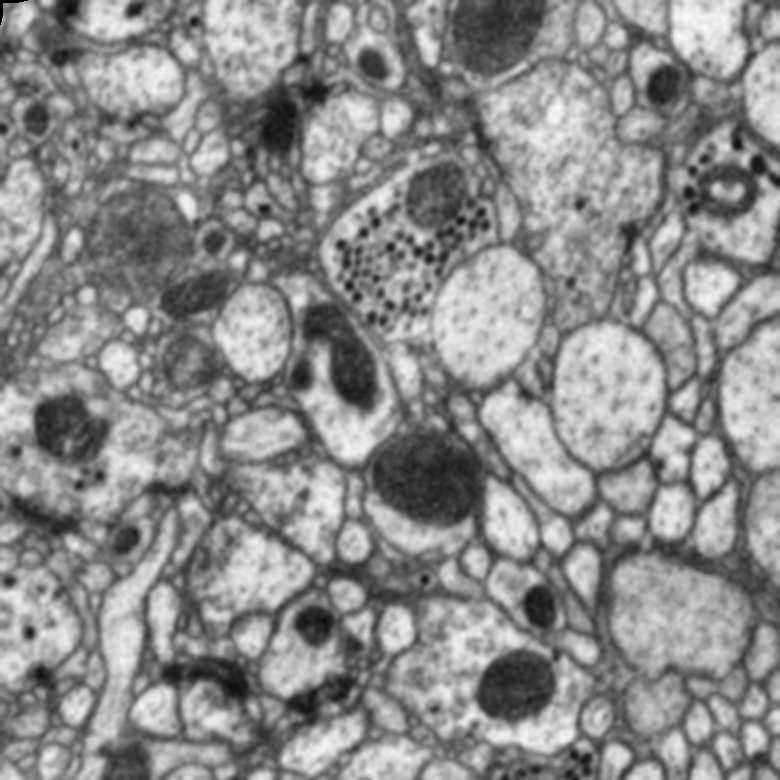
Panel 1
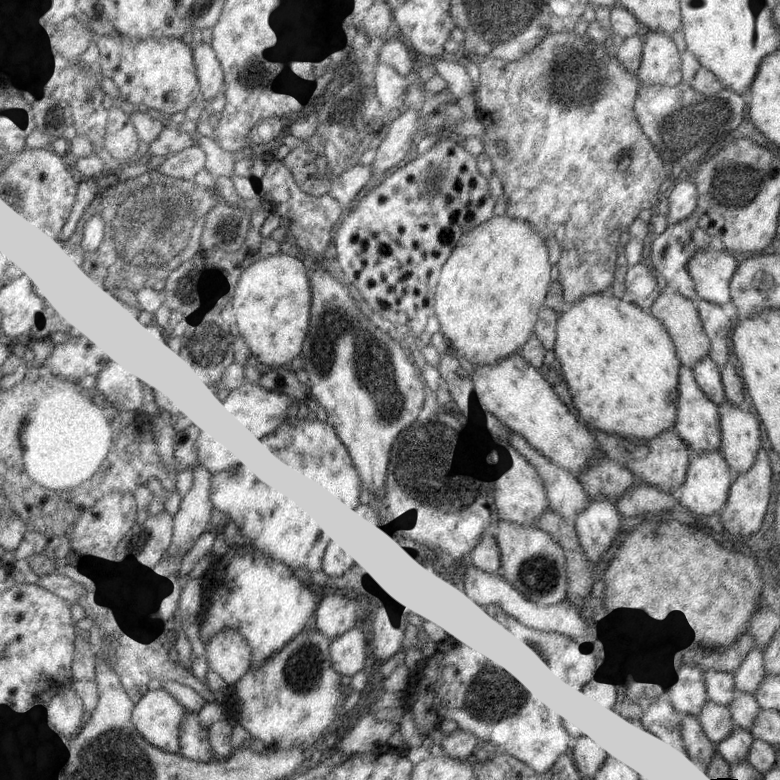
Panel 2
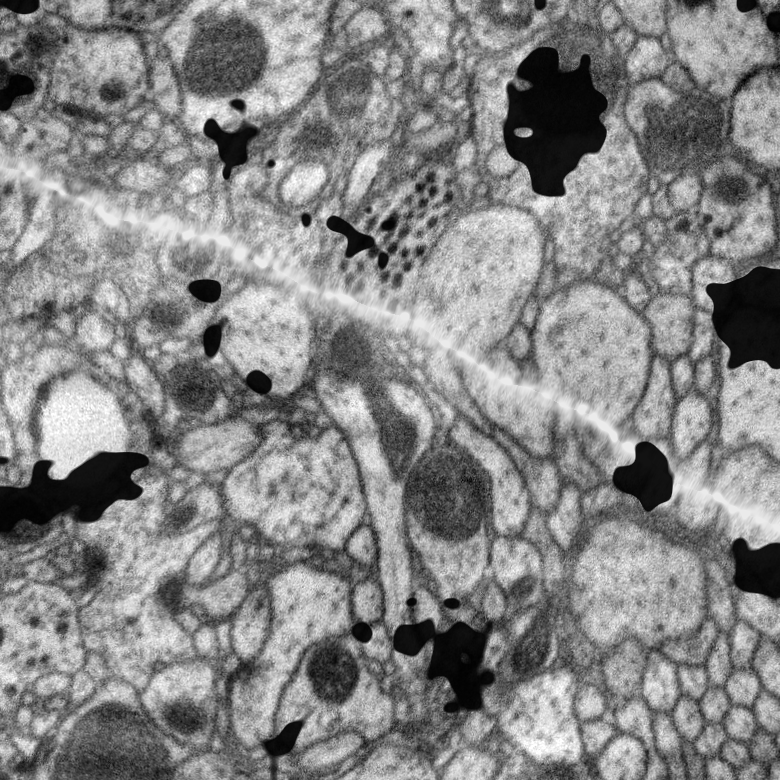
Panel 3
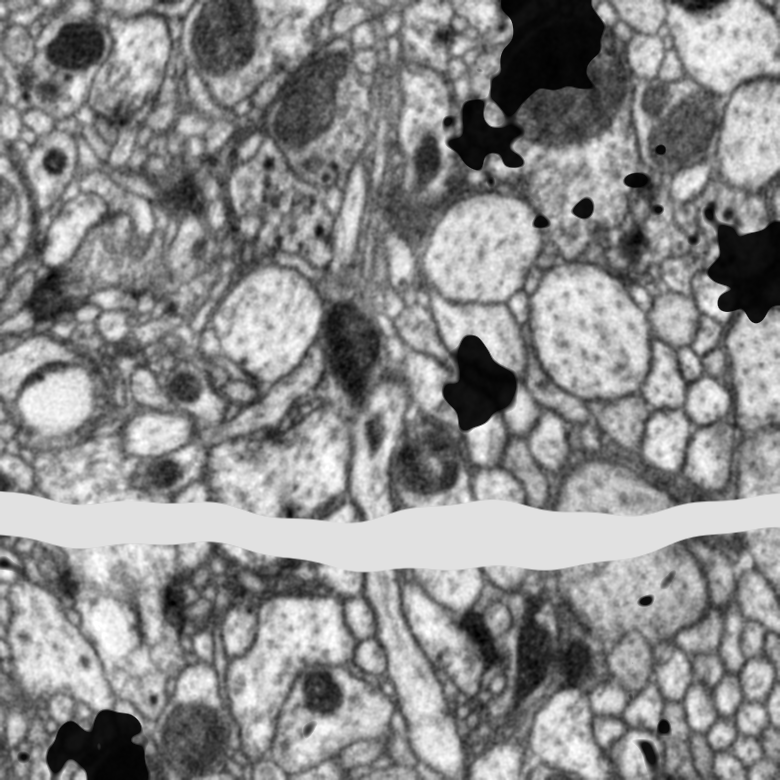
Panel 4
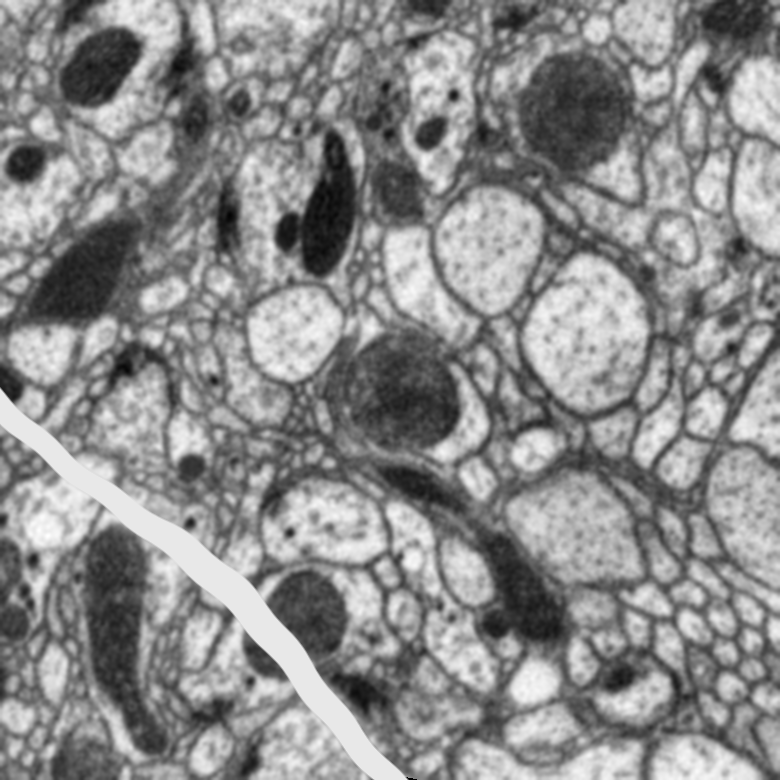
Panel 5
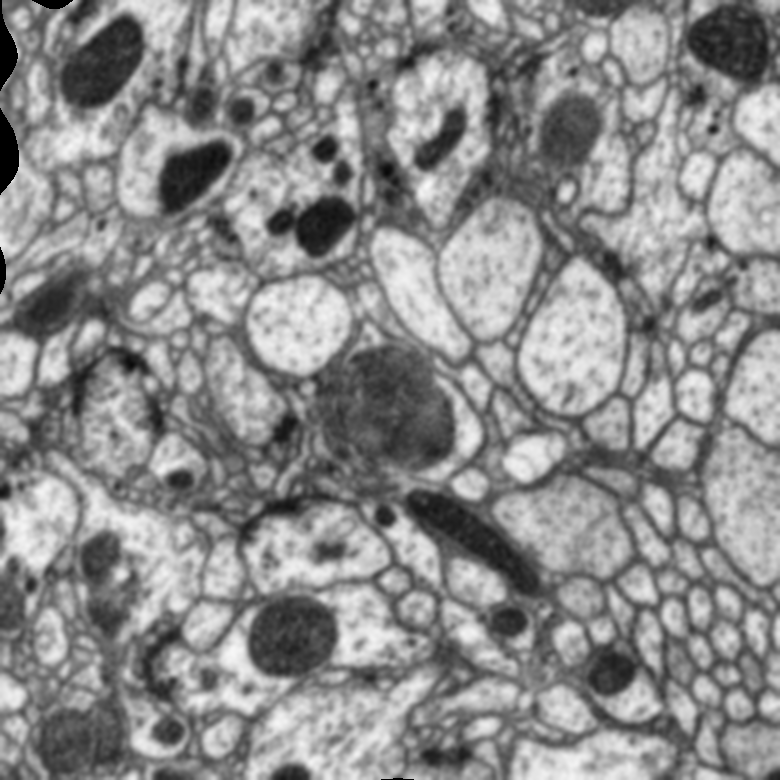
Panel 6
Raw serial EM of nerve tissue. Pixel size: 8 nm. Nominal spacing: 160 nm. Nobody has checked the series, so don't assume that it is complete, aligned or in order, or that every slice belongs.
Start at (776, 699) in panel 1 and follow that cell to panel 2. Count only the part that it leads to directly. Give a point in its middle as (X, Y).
(779, 649)

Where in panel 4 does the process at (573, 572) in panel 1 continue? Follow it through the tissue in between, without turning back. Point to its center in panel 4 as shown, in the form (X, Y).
(547, 441)

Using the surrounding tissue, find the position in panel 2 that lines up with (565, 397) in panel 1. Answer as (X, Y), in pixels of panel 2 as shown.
(576, 381)

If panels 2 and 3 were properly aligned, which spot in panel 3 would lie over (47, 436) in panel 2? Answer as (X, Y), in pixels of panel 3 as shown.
(69, 428)

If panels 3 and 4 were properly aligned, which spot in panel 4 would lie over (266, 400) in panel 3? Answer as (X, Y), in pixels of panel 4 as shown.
(254, 390)

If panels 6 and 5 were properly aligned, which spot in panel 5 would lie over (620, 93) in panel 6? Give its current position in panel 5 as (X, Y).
(621, 81)

